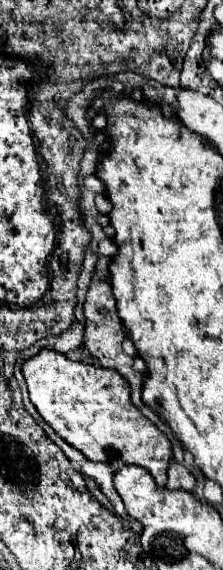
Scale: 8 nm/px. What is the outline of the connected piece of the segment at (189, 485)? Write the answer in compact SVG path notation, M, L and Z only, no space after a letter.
M170 462L170 466L168 466L168 482L166 482L168 490L186 490L186 492L192 492L194 484L196 484L194 476L182 464Z

